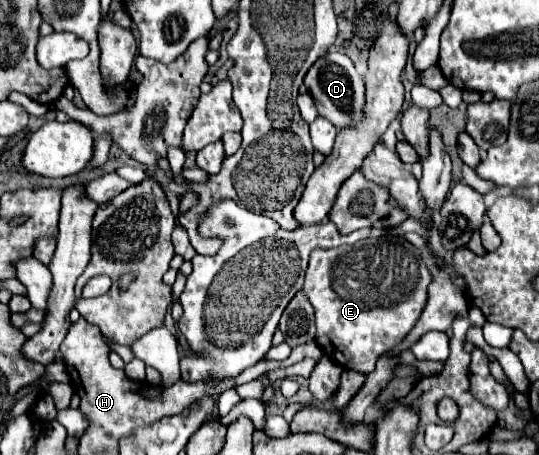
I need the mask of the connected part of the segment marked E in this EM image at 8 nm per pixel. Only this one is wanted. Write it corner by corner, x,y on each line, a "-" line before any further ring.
366,238
356,242
356,246
342,248
316,248
310,254
310,264
306,270
304,292
314,306
316,316
316,342
342,368
352,368
362,374
370,374
374,370
376,360
382,352
392,350
400,344
406,334
416,324
424,304
426,304
426,288
430,284
430,272
424,262
416,258
416,248
404,238

